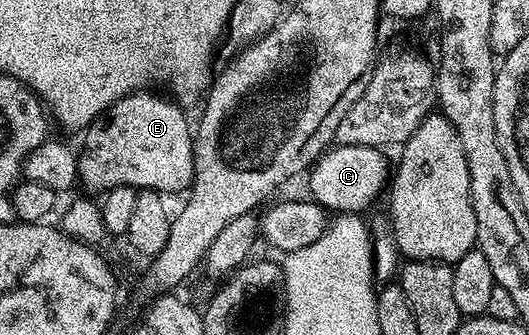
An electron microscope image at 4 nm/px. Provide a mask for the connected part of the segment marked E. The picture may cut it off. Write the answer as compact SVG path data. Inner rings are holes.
M141 89L122 97L83 132L88 148L78 155L79 186L103 193L115 187L134 187L146 191L187 192L196 174L192 156L193 128L180 112L181 104L171 98L151 95Z

